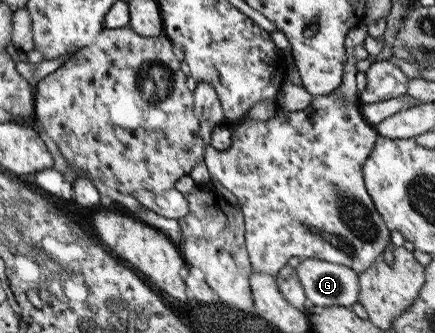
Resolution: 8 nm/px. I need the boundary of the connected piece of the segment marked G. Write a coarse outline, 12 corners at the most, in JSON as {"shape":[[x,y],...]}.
{"shape":[[319,258],[295,268],[309,305],[351,307],[359,274]]}

